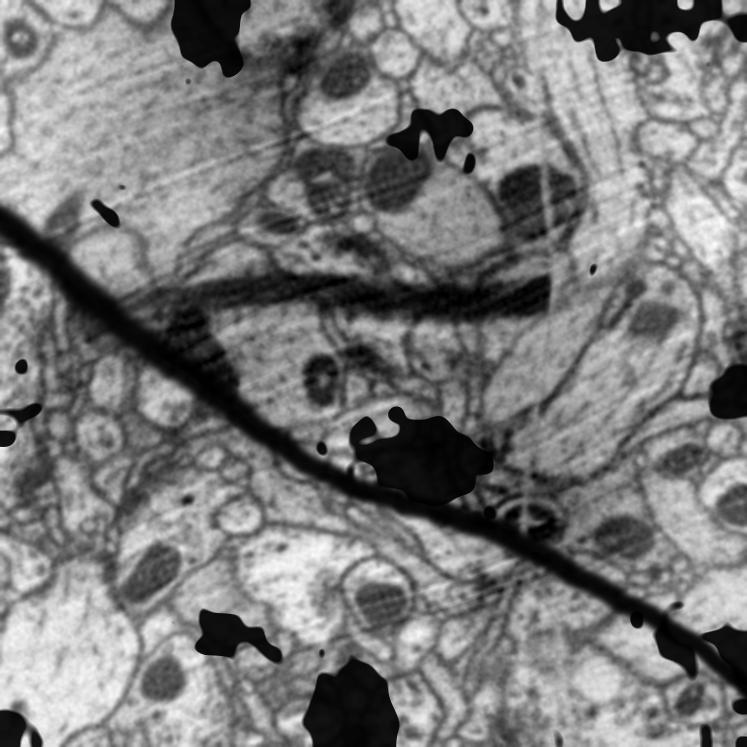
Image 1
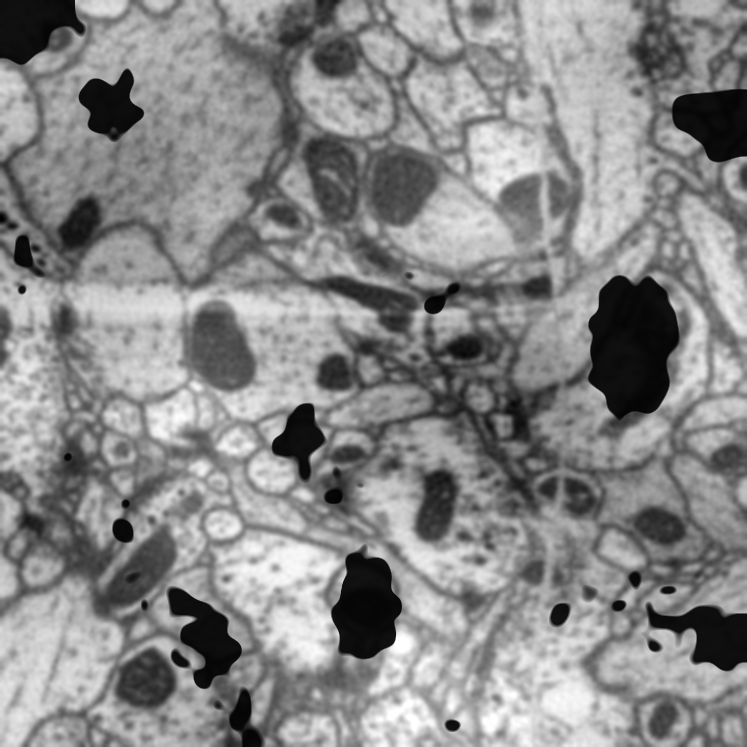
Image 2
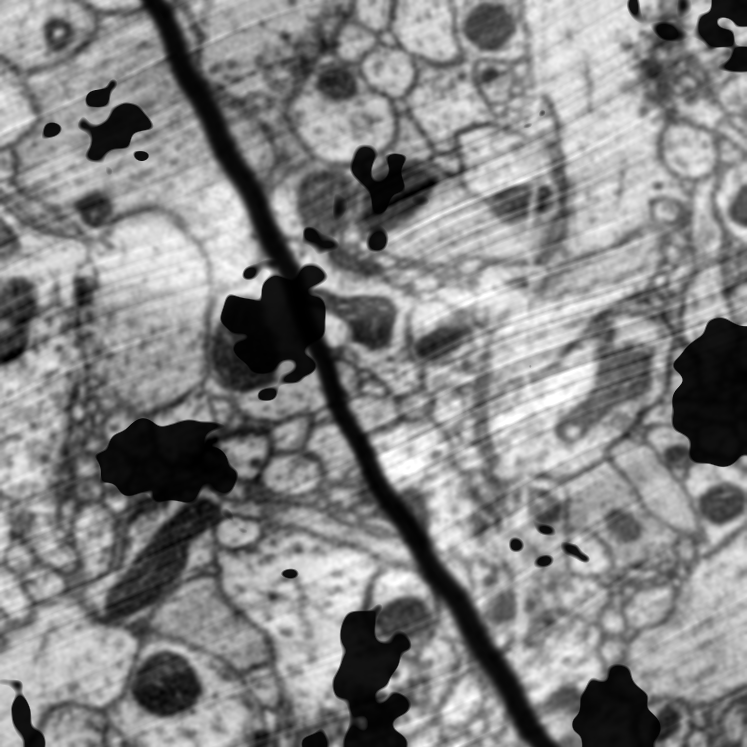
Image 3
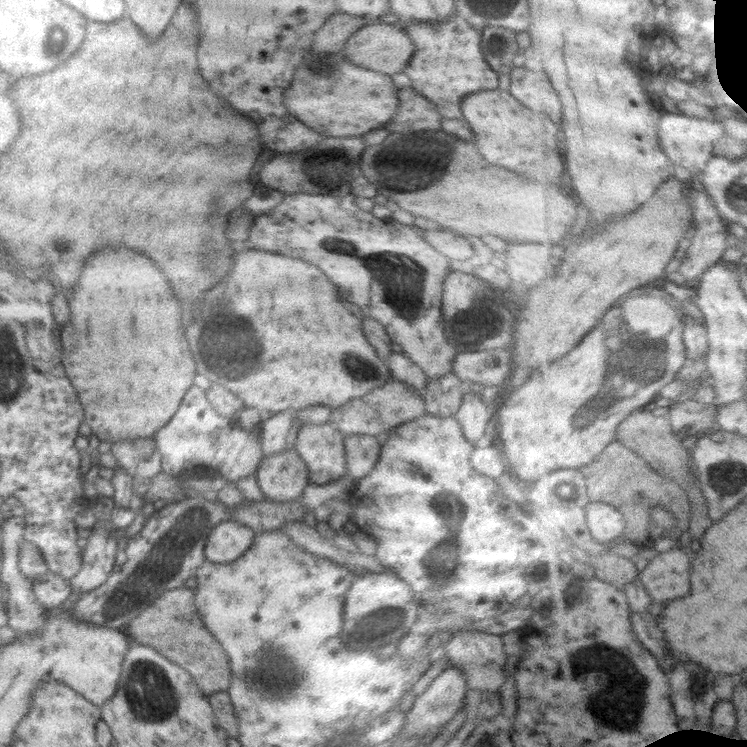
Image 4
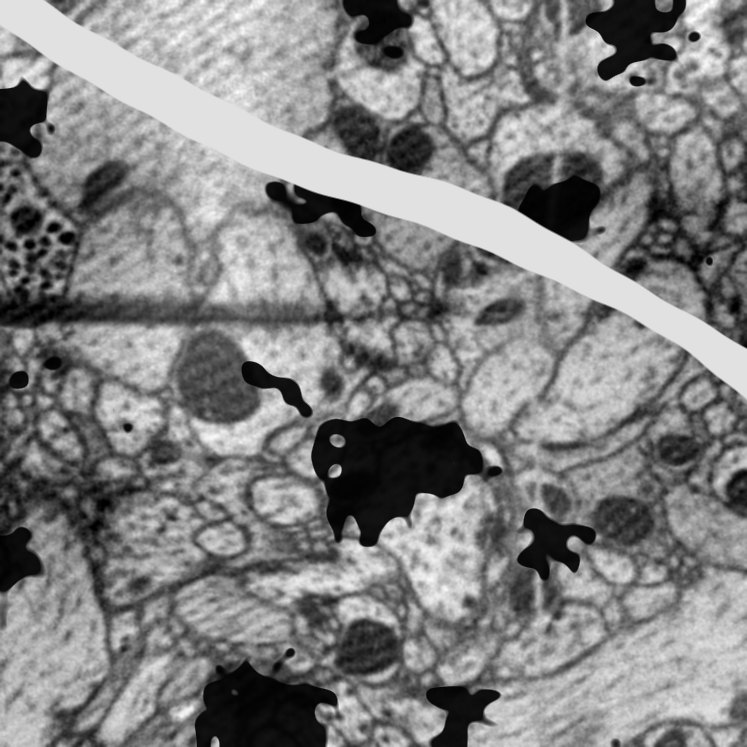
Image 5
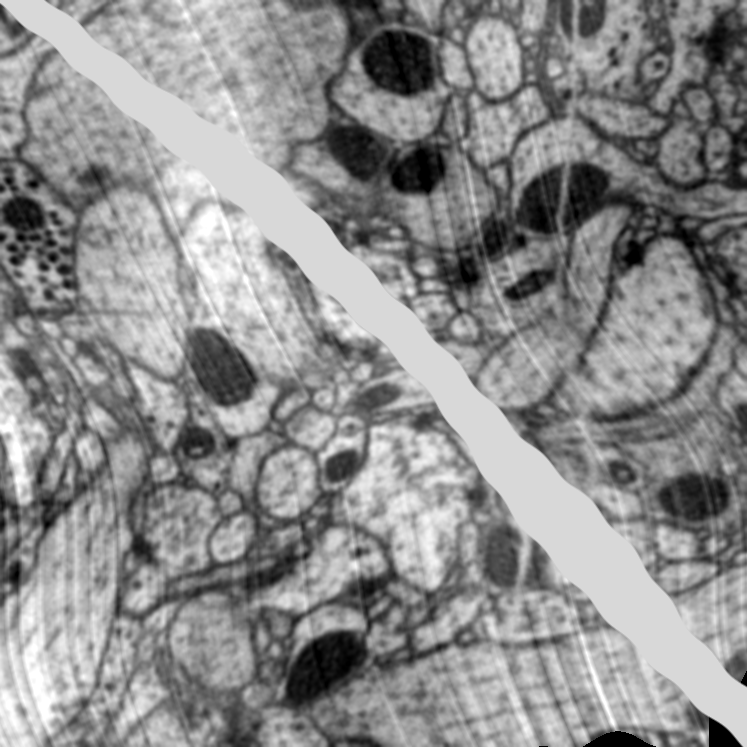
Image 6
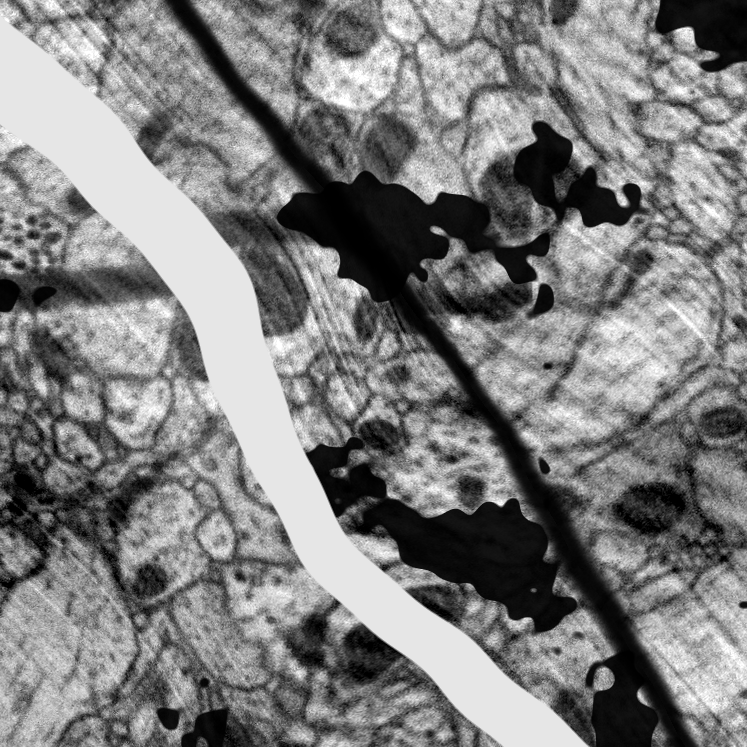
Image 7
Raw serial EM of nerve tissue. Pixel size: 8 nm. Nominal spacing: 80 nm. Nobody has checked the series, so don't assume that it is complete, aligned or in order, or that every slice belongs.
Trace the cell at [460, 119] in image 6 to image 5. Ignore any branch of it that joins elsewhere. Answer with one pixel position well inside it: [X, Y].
[430, 106]

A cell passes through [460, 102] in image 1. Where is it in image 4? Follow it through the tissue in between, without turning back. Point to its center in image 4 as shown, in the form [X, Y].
[449, 64]

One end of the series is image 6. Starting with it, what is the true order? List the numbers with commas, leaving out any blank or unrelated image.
6, 5, 7, 1, 2, 3, 4

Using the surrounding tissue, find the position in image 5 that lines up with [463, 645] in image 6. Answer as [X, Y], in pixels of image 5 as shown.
[491, 678]

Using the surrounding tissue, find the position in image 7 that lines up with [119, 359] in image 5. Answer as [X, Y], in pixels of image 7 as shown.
[119, 340]

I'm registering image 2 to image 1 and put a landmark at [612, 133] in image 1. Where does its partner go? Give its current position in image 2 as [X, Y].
[616, 131]

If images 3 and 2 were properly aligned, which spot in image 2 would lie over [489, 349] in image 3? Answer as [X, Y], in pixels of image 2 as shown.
[521, 351]

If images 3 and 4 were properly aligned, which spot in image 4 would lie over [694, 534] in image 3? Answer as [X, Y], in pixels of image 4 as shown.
[704, 501]

